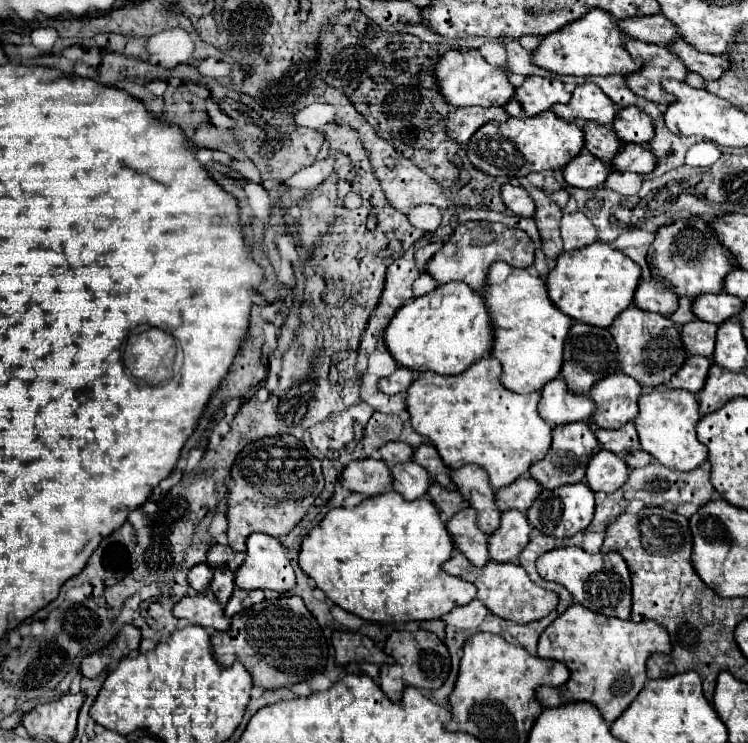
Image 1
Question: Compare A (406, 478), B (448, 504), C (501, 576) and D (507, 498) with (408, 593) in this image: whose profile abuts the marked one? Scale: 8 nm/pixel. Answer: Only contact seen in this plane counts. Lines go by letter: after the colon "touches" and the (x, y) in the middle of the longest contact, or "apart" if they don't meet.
A: touches (405, 498)
B: touches (437, 507)
C: touches (457, 576)
D: apart

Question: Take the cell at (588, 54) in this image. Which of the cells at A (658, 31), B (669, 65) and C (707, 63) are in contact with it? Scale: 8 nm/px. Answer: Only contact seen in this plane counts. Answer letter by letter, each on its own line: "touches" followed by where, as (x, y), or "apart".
A: touches (622, 29)
B: touches (633, 57)
C: apart

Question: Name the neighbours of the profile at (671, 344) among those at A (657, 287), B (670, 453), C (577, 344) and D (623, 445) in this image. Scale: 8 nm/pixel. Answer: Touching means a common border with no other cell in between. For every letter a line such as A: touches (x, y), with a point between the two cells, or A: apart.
A: touches (651, 311)
B: touches (655, 388)
C: touches (617, 348)
D: apart

